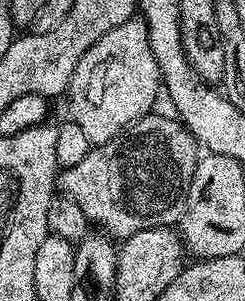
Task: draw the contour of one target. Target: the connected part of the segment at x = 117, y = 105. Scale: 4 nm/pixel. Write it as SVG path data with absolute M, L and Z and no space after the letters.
M138 16L130 17L121 27L113 27L81 55L77 71L73 71L66 96L71 97L67 109L69 120L77 123L91 146L109 143L118 133L126 131L134 121L152 112L155 96L161 93L161 78L153 47L149 45L147 25Z

